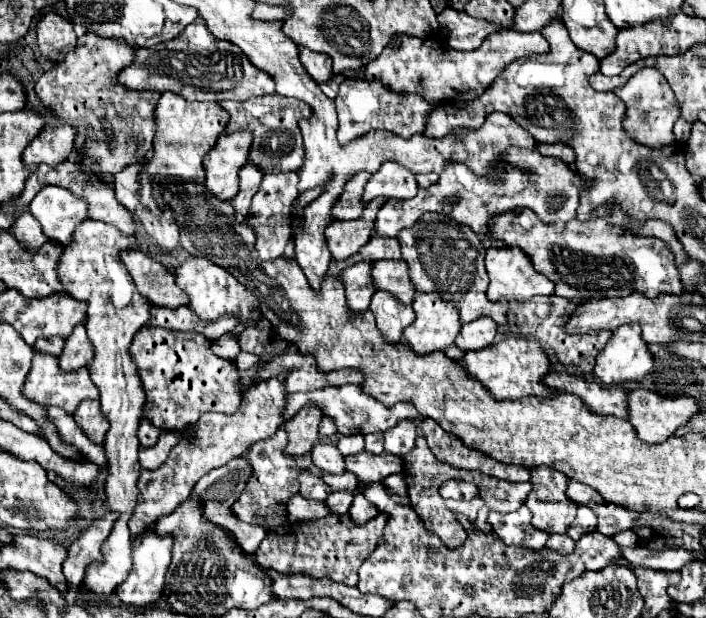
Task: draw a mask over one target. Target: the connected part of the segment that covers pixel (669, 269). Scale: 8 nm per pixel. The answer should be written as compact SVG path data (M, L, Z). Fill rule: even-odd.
M519 209L511 213L503 213L499 217L493 217L491 221L491 233L503 241L509 247L521 247L533 261L533 265L549 277L555 283L555 295L567 297L571 301L591 301L591 299L609 299L609 297L627 297L631 293L643 293L645 297L653 299L661 293L685 293L685 285L681 281L675 255L671 247L665 241L659 241L657 237L641 237L631 231L619 229L603 219L591 219L591 221L569 221L567 225L543 225L535 213L529 213L529 209Z

